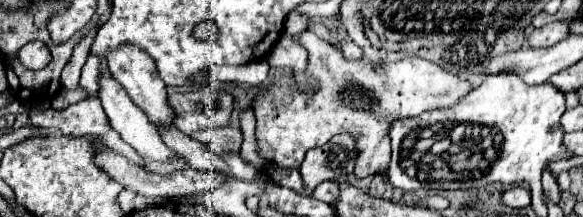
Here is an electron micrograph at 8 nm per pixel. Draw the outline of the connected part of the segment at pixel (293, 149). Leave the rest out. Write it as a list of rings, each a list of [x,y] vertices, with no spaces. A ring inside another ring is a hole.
[[[311,30],[297,34],[297,40],[309,52],[307,72],[321,82],[319,92],[303,94],[297,90],[297,82],[293,78],[283,78],[271,88],[263,90],[253,106],[257,118],[259,152],[277,166],[299,168],[309,148],[327,144],[343,130],[351,132],[359,144],[355,176],[365,178],[369,174],[379,174],[389,166],[391,160],[391,144],[387,136],[391,120],[419,116],[427,110],[449,108],[475,88],[469,80],[461,80],[435,62],[423,58],[403,58],[399,62],[373,68],[363,64],[363,60],[345,60],[337,48],[317,38]]]

